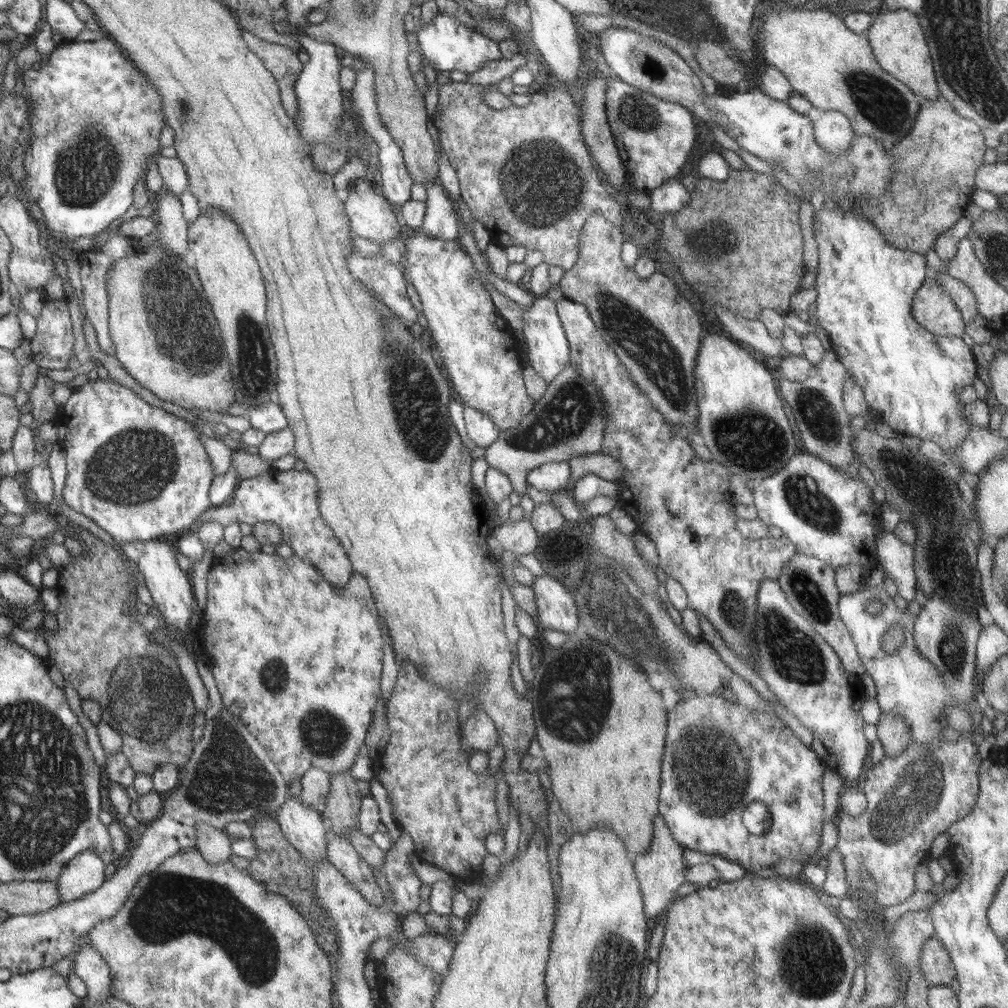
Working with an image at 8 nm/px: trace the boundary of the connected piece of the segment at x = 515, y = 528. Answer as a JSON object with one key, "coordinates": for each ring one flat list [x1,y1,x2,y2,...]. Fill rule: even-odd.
{"coordinates":[[525,514,518,522,496,526,491,531,489,547,496,556,500,557,505,550,510,550,517,557,532,554,536,550,540,534,532,526,530,518,530,514]]}

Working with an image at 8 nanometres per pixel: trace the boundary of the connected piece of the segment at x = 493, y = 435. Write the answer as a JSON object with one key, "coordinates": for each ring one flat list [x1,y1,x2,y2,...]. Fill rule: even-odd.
{"coordinates":[[466,407,463,410,467,440,477,448,490,446,502,434,501,428,483,410]]}

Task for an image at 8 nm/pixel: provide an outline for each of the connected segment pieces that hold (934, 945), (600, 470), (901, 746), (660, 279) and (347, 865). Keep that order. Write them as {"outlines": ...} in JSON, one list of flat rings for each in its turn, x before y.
{"outlines":[[[936,936,924,943,918,968,930,985,950,985,957,975,949,952]],[[600,452,574,457,568,465,574,480,580,480,587,474,595,474,603,479,617,482,622,474,621,462]],[[882,713,879,717,877,738,884,748,885,756,898,756,912,742,909,724,900,715]],[[602,214,589,218,579,239,577,262,560,279,563,296,588,307,605,341,613,347,650,402,665,415,666,422,679,424,684,432,696,428,697,434,700,407,695,370,702,340,707,335,704,322,684,296,680,300,680,292,670,277,657,272,642,278,626,266,620,258,624,234]],[[328,832,326,851,328,860,344,875,348,884,359,889,368,904,381,906,385,902,369,863,354,849,348,838]]]}

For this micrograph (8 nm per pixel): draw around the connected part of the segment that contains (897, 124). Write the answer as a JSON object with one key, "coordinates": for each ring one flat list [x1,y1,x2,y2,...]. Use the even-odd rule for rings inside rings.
{"coordinates":[[801,6,776,12,770,9,762,16,762,22,764,60,778,67,789,79,793,90,806,98,812,107,823,112,844,114,852,124,855,135,873,136,884,145,886,151,893,149,898,140,910,133,920,110,920,98,878,64,869,40,850,30,835,12,828,8,807,10]]}

